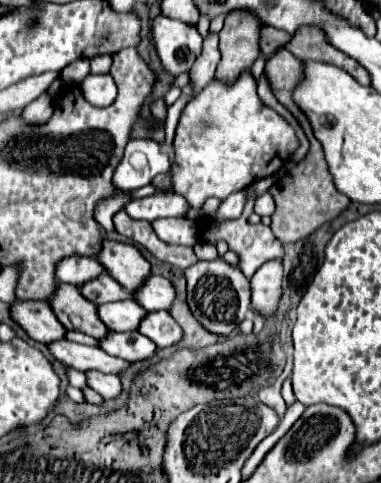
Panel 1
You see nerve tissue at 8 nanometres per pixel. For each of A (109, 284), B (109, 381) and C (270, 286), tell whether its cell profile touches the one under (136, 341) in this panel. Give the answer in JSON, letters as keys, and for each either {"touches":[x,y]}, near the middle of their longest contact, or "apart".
{"A":"apart","B":"apart","C":"apart"}

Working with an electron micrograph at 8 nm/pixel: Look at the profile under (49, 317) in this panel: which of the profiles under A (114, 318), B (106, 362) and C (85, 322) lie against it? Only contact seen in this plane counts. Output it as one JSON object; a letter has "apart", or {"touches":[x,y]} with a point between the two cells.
{"A":"apart","B":{"touches":[56,341]},"C":{"touches":[57,316]}}

